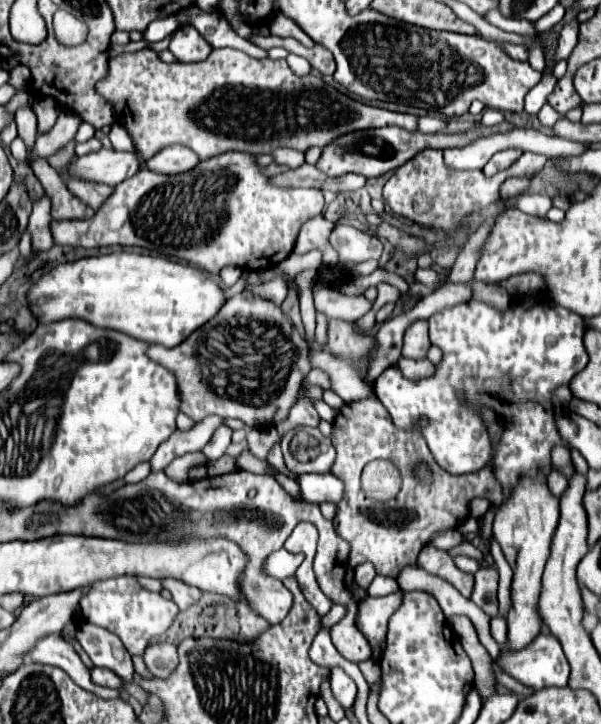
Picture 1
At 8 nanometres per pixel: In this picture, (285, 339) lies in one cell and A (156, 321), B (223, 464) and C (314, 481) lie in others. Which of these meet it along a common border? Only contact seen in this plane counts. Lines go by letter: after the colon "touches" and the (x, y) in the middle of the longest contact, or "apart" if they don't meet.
A: touches (190, 331)
B: apart
C: apart

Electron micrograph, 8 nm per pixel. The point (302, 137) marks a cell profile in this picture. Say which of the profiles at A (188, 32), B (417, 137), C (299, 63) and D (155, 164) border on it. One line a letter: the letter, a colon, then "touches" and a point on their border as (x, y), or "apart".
A: touches (196, 61)
B: touches (370, 128)
C: touches (293, 72)
D: touches (177, 144)

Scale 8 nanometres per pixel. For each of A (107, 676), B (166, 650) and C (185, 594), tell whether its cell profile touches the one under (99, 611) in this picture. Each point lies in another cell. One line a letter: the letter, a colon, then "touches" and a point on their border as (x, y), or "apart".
A: apart
B: touches (147, 645)
C: touches (174, 602)

